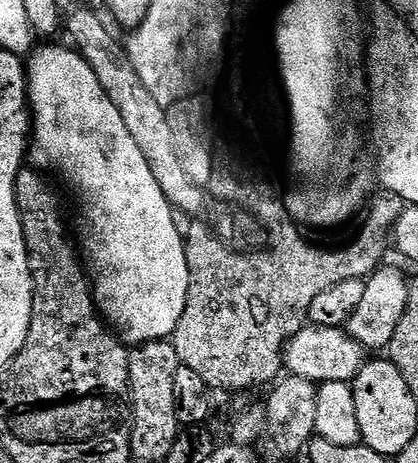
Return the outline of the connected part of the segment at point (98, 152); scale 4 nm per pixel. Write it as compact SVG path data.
M55 44L32 49L26 63L29 100L33 109L34 165L43 172L56 170L75 189L83 205L81 250L87 253L85 262L93 279L95 305L103 321L131 348L170 339L187 310L187 297L191 291L187 248L184 235L181 230L179 234L179 226L175 223L176 211L165 192L161 192L161 184L157 184L145 155L141 148L137 148L137 140L133 140L129 128L125 128L117 104L105 96L97 72L89 68L78 50L51 45Z

